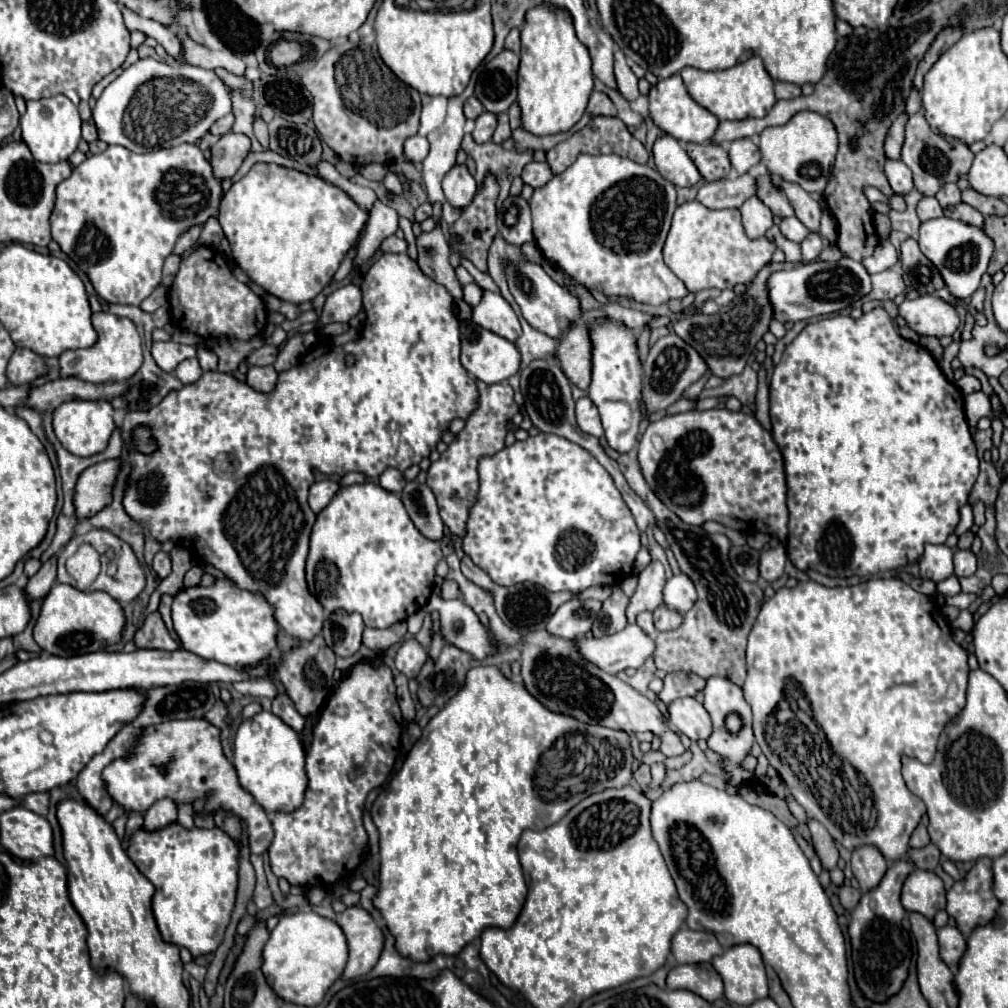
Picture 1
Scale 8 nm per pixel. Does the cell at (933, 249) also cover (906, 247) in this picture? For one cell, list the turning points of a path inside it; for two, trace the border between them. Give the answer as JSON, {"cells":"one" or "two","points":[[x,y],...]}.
{"cells":"two","points":[[918,239],[921,252],[939,271],[944,286]]}

